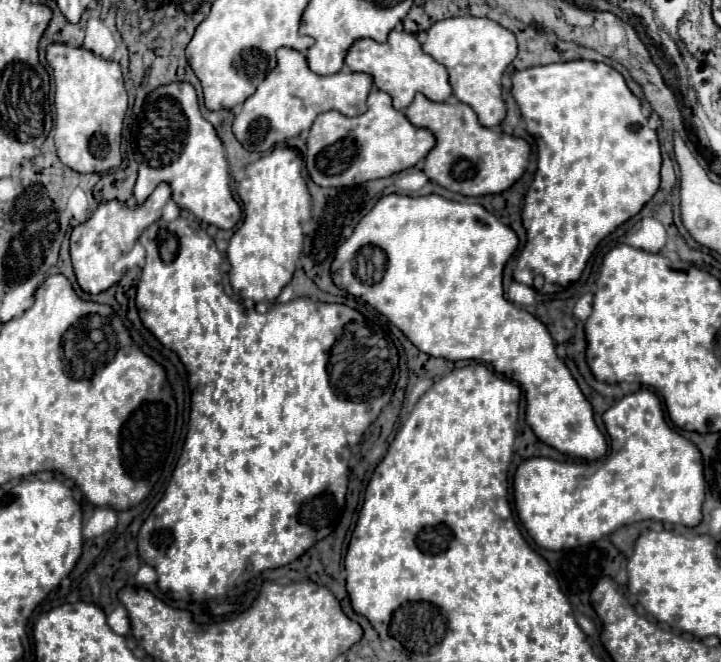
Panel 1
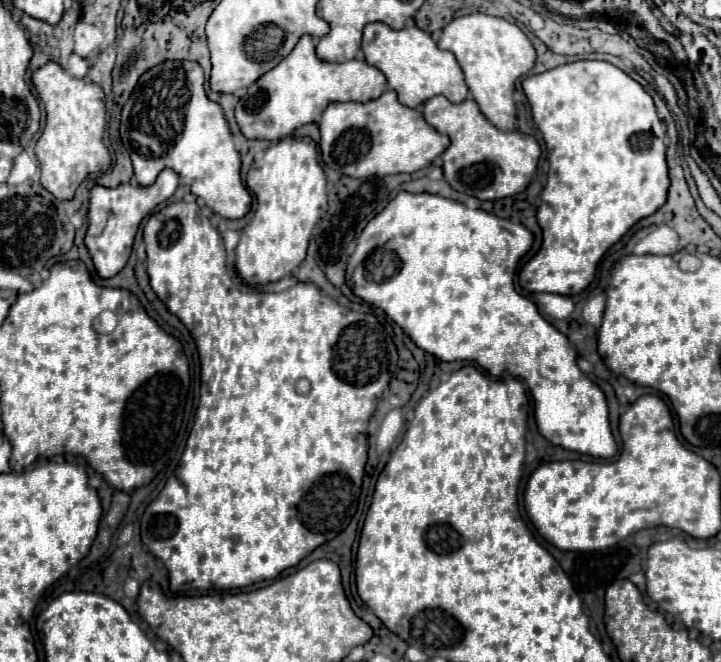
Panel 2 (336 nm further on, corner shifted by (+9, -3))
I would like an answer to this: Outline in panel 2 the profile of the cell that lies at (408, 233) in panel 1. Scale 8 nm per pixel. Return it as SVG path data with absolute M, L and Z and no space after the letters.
M400 191L358 237L356 251L348 261L346 279L356 297L384 309L384 313L426 353L442 361L476 361L494 377L510 373L522 379L534 397L538 431L550 443L610 459L616 455L618 447L612 437L608 403L602 389L580 371L578 353L568 337L540 315L536 303L514 291L516 267L532 247L532 241L532 233L522 223L470 209L440 195Z

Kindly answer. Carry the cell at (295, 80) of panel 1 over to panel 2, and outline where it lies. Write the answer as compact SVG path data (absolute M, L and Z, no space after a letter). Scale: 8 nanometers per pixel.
M302 35L294 51L284 57L274 69L264 73L248 87L248 93L236 105L236 121L248 139L276 141L288 137L294 129L306 123L318 123L322 111L334 101L372 101L388 89L384 73L368 65L364 59L346 63L328 63L316 57L316 43L312 35Z

